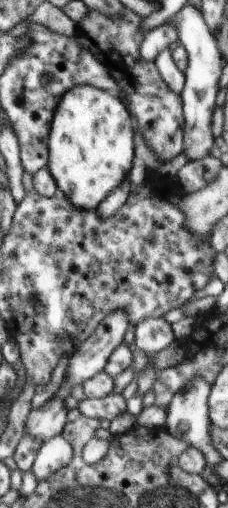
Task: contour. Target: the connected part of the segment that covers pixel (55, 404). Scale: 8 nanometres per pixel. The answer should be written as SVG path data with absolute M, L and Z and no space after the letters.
M52 396L37 409L31 409L27 415L25 435L42 437L44 440L61 435L66 425L66 413L68 409L64 399L60 396Z

